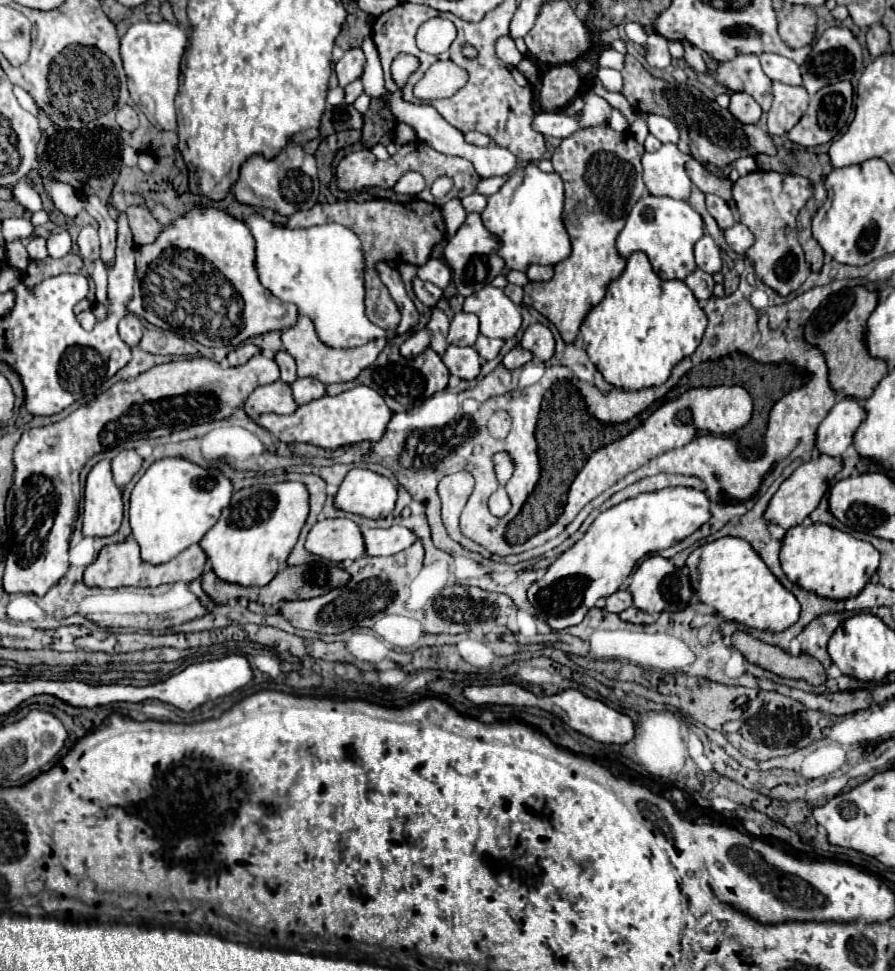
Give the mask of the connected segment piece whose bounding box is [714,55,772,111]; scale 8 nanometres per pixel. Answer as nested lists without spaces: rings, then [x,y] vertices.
[[[738,55],[728,63],[720,63],[718,73],[714,73],[714,77],[730,91],[744,91],[752,95],[764,111],[770,109],[772,81],[762,71],[756,55]]]

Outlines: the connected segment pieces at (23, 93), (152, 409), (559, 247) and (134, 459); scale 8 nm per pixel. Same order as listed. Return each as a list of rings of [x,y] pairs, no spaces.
[[[14,85],[14,95],[16,95],[18,103],[20,103],[26,111],[30,111],[30,113],[34,113],[34,115],[38,115],[38,105],[36,105],[36,101],[30,97],[30,93],[28,93],[26,89],[22,89],[22,87]]]
[[[260,353],[254,355],[248,363],[238,367],[228,367],[228,369],[224,369],[220,363],[206,357],[170,361],[140,373],[134,381],[114,383],[108,391],[104,391],[90,403],[78,407],[74,413],[70,413],[66,419],[54,425],[24,431],[22,439],[18,441],[14,449],[16,471],[14,471],[14,485],[10,489],[10,493],[14,493],[14,501],[6,501],[6,521],[8,521],[8,533],[10,533],[10,555],[6,559],[6,571],[4,571],[6,593],[44,595],[58,579],[66,575],[70,565],[68,545],[72,539],[74,521],[78,517],[78,505],[80,505],[80,471],[90,457],[102,451],[108,451],[124,441],[162,437],[192,425],[226,419],[238,407],[244,405],[246,397],[258,385],[274,383],[278,379],[280,379],[280,369],[276,361]]]
[[[528,163],[526,167],[516,167],[508,181],[498,193],[488,197],[488,205],[482,211],[484,227],[498,235],[500,255],[508,269],[526,271],[528,265],[556,265],[568,257],[572,251],[568,231],[562,221],[564,211],[564,181],[552,171],[544,173],[538,165]]]
[[[126,449],[118,453],[112,459],[112,473],[114,473],[114,483],[118,487],[124,487],[132,481],[132,477],[140,471],[142,467],[142,457],[134,449]]]

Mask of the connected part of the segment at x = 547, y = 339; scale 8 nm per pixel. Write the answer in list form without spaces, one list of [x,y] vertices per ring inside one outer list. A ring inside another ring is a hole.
[[[536,323],[536,325],[530,325],[530,327],[524,331],[520,345],[522,345],[524,349],[530,349],[536,359],[548,361],[548,359],[554,355],[554,345],[556,345],[556,341],[554,341],[552,331],[550,331],[546,325]]]

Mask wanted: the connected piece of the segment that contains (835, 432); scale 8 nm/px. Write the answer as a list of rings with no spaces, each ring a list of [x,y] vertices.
[[[856,397],[840,399],[820,423],[816,431],[816,447],[820,453],[840,457],[854,441],[854,433],[866,417],[864,401]]]

